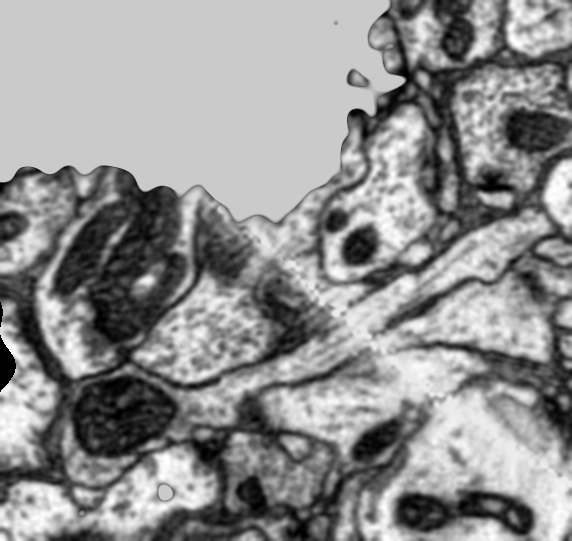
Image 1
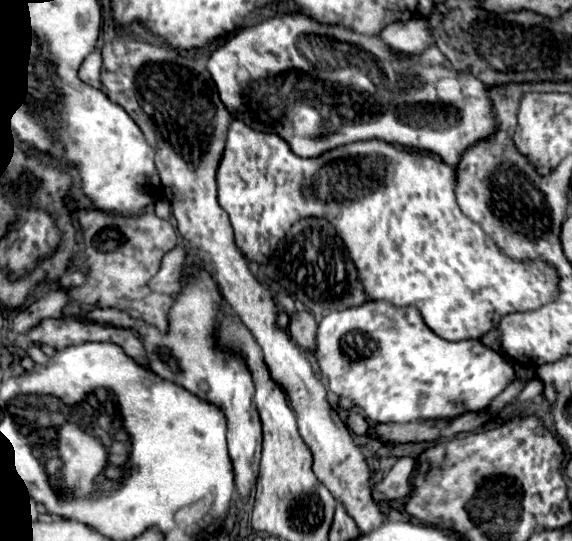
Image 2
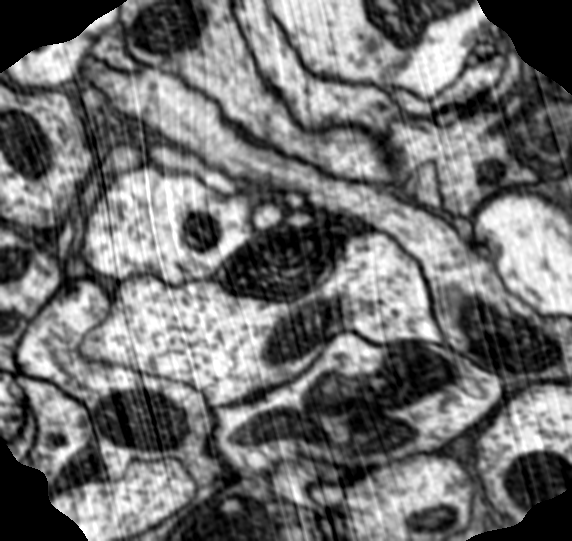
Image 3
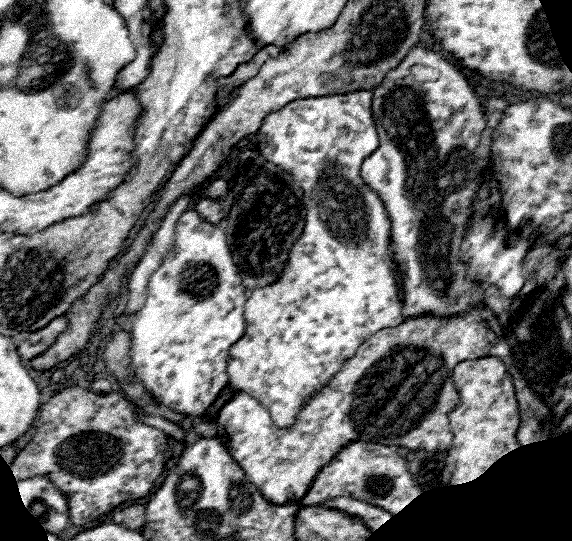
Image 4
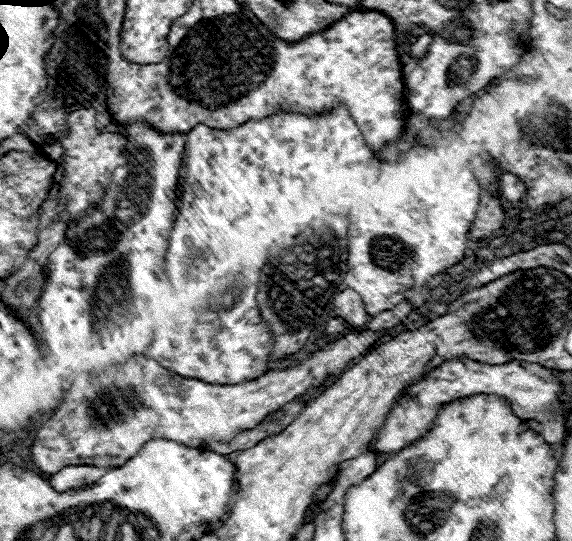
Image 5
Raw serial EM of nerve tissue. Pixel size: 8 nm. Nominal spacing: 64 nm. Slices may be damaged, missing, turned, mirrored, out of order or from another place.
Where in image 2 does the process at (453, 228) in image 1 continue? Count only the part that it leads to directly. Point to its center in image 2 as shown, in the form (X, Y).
(355, 422)

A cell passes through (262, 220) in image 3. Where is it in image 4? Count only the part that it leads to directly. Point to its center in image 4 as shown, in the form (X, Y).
(209, 209)

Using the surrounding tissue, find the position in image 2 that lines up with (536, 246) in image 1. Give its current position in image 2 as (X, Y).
(346, 520)

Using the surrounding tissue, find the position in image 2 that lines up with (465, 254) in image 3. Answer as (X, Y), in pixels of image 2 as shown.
(174, 192)

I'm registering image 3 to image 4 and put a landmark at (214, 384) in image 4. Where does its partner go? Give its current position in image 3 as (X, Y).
(117, 265)

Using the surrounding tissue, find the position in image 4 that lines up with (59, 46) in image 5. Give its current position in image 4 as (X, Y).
(567, 348)

